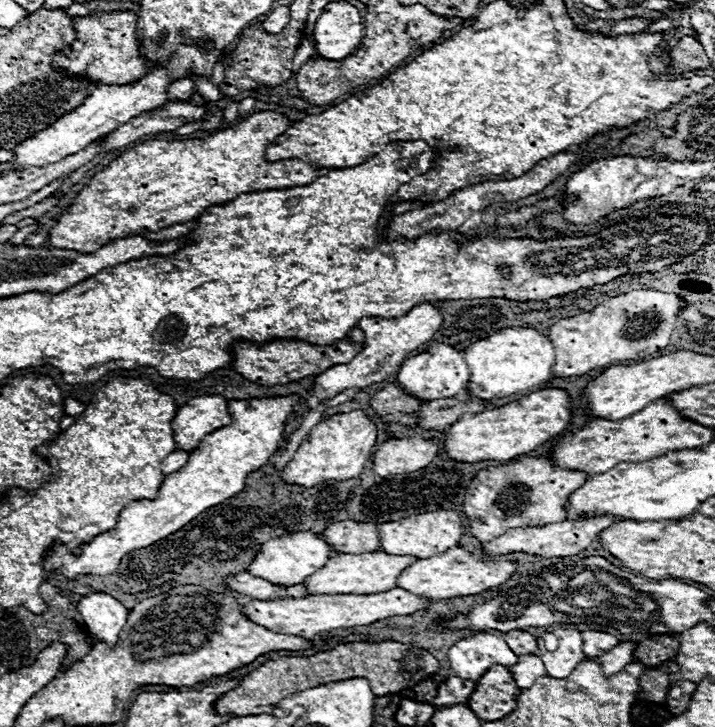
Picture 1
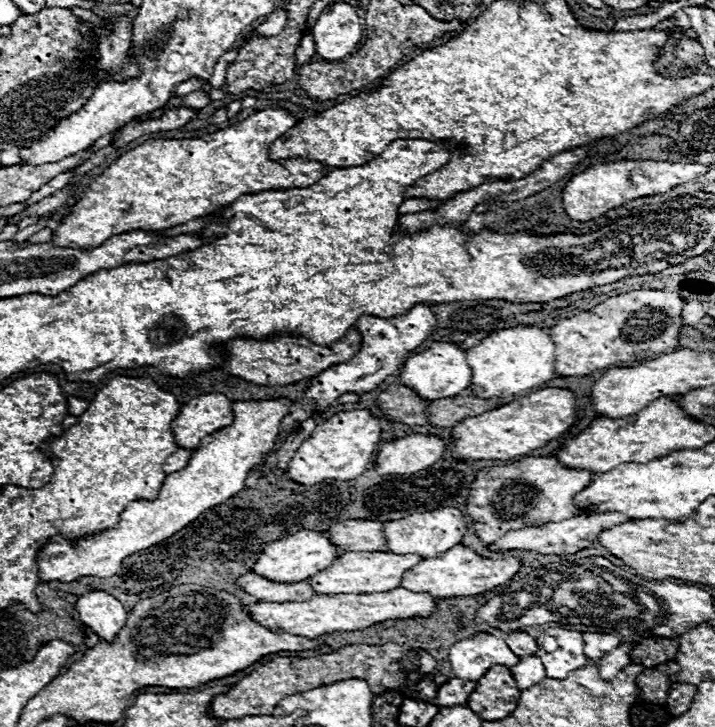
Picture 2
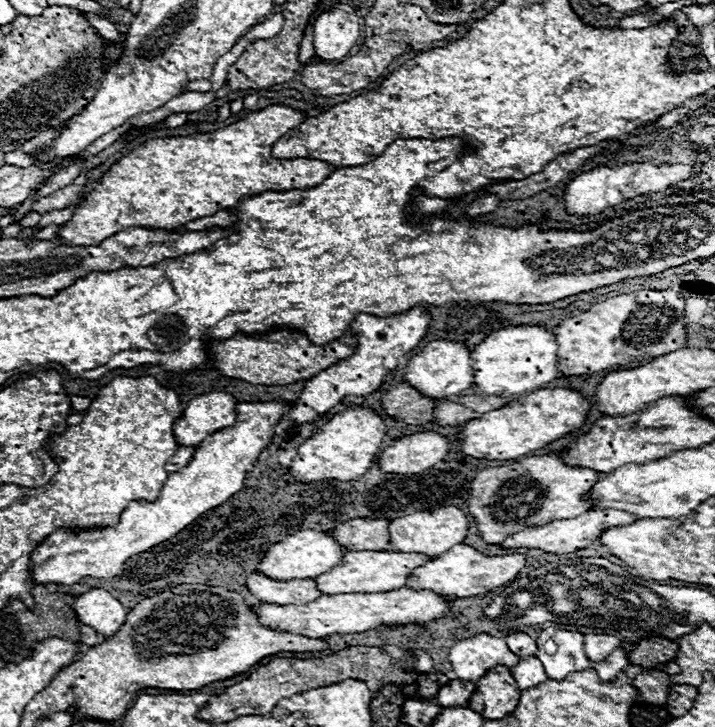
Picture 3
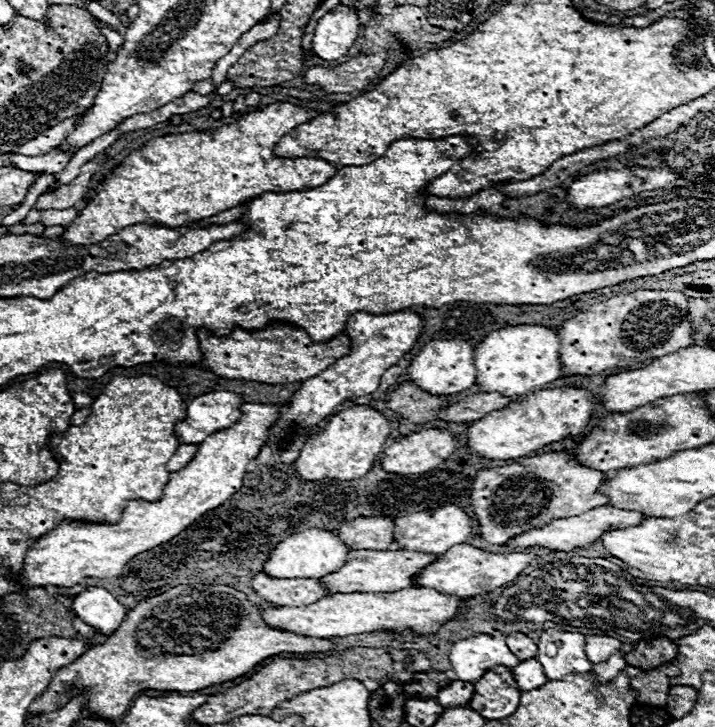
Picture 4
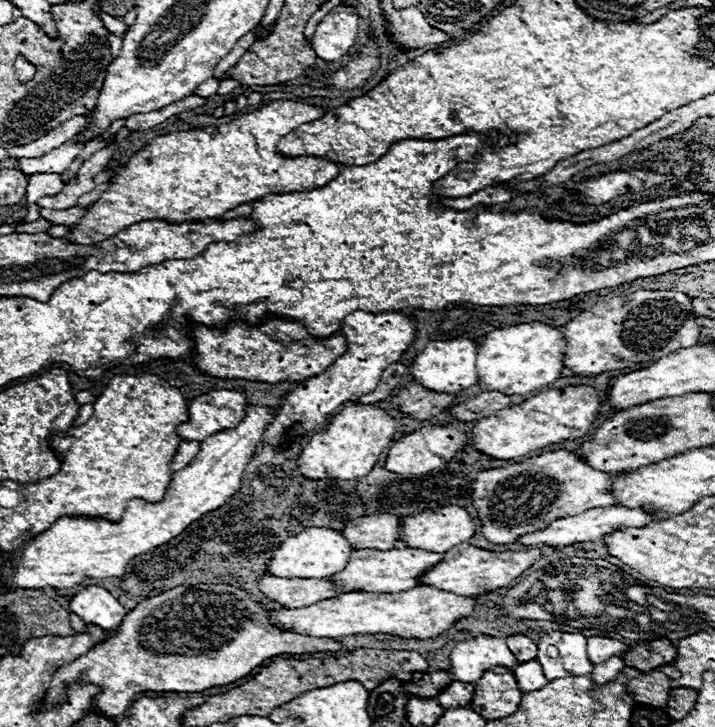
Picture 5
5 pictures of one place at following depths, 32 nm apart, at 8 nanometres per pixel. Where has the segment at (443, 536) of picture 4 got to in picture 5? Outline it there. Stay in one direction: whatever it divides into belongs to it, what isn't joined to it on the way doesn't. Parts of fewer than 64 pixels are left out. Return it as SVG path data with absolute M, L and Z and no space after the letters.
M444 506L440 510L418 512L418 514L402 518L400 544L404 544L406 548L418 548L418 550L426 550L426 552L444 554L452 546L462 544L468 538L472 538L474 532L476 532L474 530L474 520L472 520L472 516L464 508L460 508L460 506Z

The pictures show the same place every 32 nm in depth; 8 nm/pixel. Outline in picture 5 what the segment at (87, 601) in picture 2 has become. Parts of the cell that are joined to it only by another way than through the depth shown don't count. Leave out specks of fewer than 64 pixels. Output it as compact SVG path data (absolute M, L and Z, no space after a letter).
M88 586L74 594L70 610L78 614L86 624L100 626L104 632L116 630L128 612L108 590L100 586Z

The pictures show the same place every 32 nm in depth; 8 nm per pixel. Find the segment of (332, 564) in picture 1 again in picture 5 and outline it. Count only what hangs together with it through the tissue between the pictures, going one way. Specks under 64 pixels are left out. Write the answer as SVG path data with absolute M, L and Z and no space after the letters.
M398 548L398 550L354 550L346 568L334 576L330 576L338 586L346 592L362 590L362 592L384 592L394 594L402 590L410 590L420 586L418 578L432 566L436 566L442 556L430 552L416 552L414 548Z

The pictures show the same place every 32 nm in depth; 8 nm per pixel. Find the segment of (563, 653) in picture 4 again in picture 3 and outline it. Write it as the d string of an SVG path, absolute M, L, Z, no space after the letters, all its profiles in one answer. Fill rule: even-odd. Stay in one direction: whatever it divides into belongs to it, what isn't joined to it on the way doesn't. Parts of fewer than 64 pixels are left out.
M546 628L538 638L536 658L544 664L546 676L550 680L564 680L570 672L584 670L592 666L592 662L584 656L584 636L580 632L568 632L558 628ZM552 638L558 646L554 654L544 652L544 642Z

